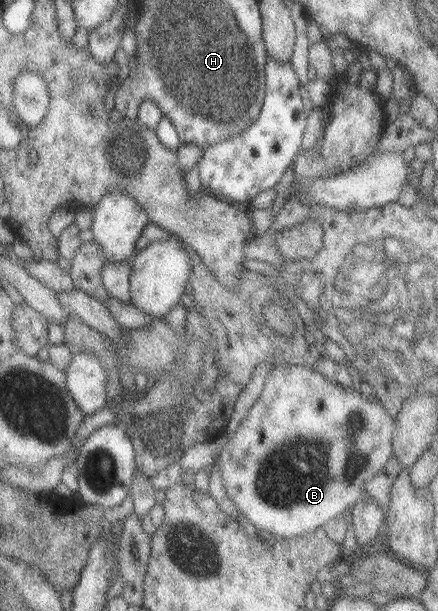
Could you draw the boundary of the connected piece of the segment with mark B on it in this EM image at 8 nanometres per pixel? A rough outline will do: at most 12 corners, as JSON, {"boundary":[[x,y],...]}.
{"boundary":[[272,365],[222,487],[270,537],[317,530],[391,458],[393,420]]}

